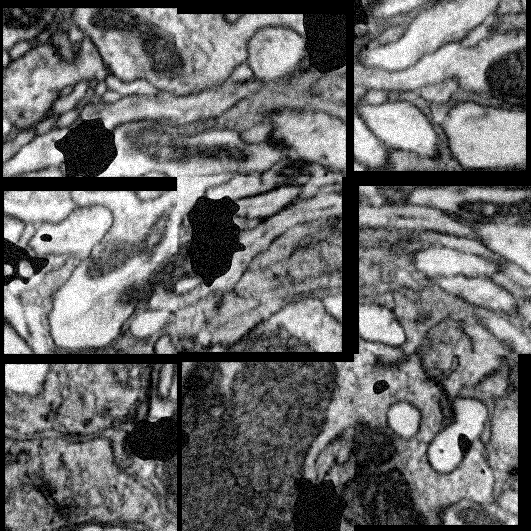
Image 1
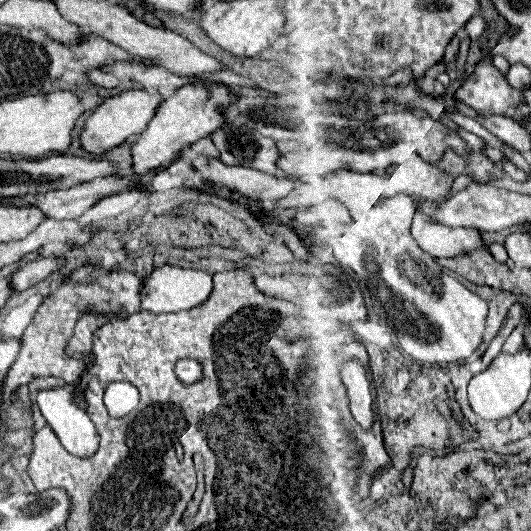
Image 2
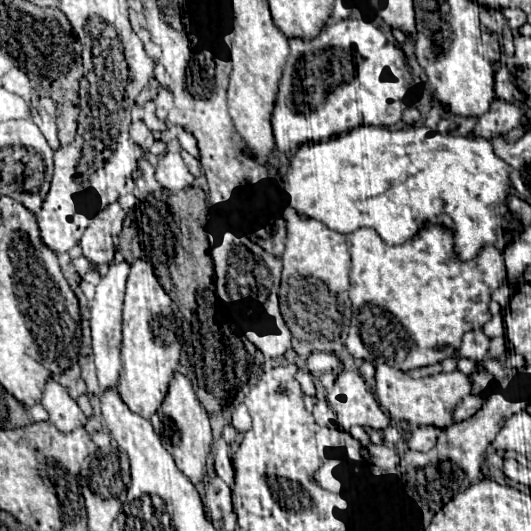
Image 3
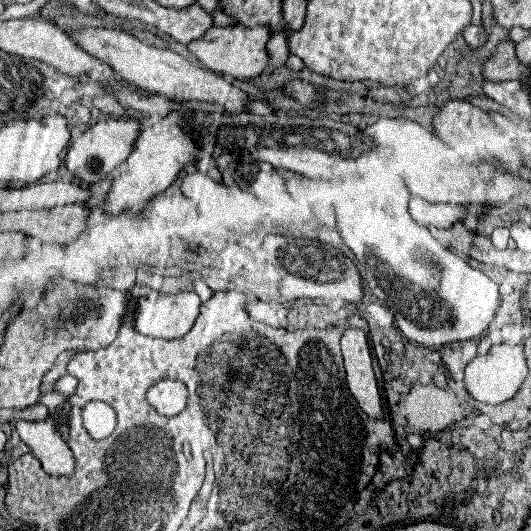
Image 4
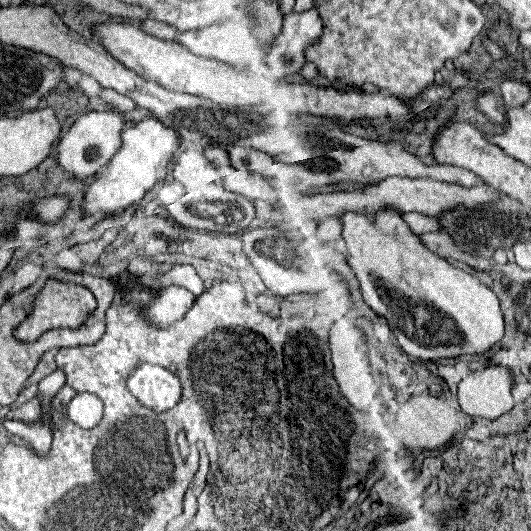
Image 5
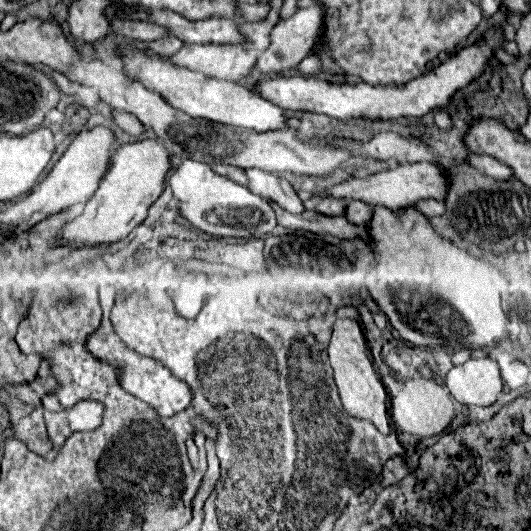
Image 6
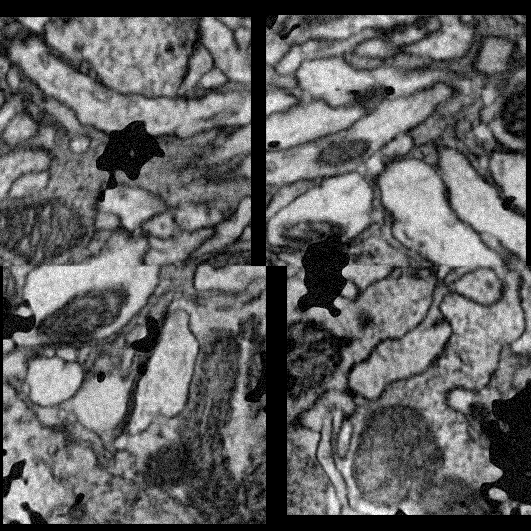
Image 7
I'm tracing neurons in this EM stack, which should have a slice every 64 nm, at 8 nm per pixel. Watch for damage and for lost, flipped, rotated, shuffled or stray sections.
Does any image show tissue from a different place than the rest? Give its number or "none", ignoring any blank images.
3

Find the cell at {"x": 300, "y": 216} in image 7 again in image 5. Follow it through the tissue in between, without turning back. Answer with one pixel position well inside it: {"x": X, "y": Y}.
{"x": 196, "y": 202}

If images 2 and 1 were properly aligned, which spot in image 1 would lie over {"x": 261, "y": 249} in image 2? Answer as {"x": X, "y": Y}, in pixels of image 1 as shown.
{"x": 266, "y": 270}

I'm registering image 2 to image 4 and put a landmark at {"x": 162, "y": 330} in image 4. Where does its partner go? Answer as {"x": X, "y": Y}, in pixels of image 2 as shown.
{"x": 180, "y": 305}

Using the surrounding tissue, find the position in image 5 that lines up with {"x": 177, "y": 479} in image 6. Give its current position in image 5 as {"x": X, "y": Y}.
{"x": 171, "y": 474}

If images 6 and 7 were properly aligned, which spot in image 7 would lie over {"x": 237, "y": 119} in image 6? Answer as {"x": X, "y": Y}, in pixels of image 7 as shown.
{"x": 299, "y": 134}

